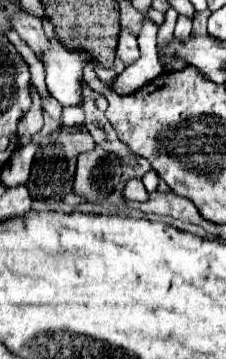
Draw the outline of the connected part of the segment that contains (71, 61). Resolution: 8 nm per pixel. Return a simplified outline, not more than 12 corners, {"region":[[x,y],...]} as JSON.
{"region":[[51,40],[43,64],[47,88],[61,106],[83,104],[83,58]]}

